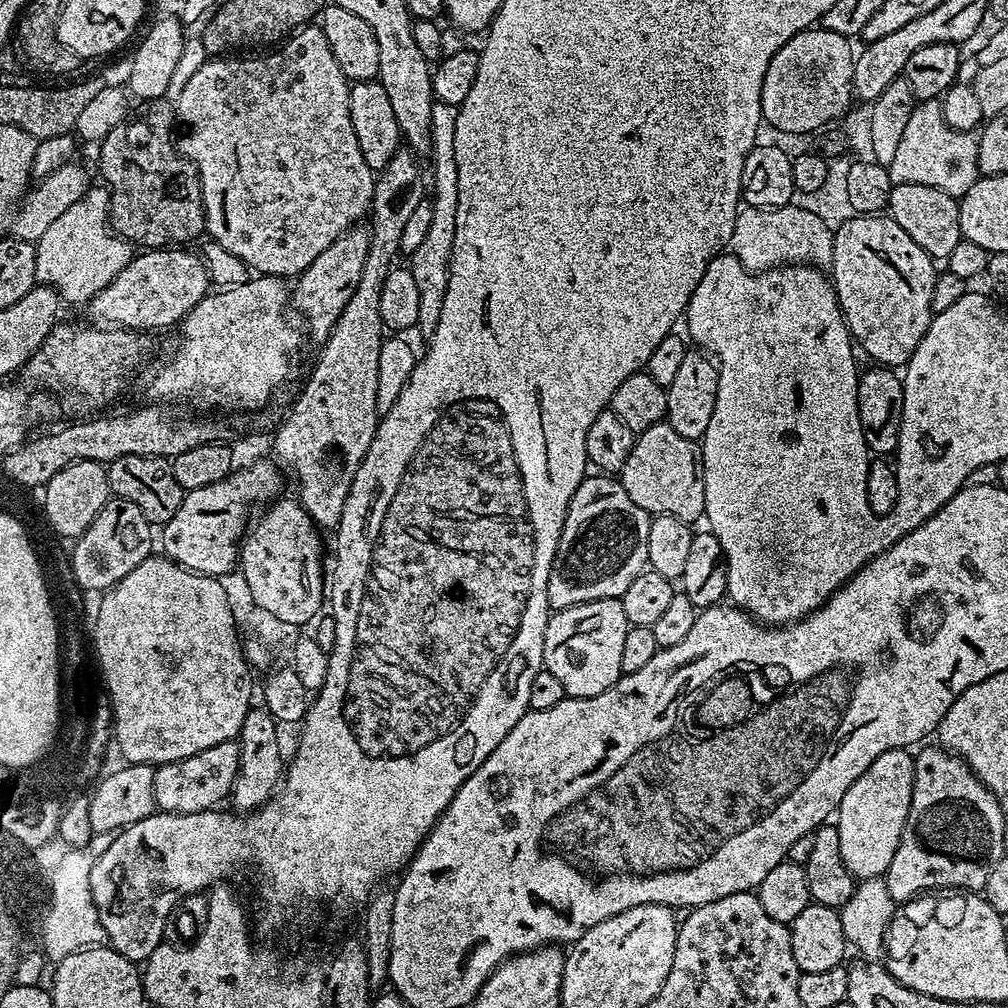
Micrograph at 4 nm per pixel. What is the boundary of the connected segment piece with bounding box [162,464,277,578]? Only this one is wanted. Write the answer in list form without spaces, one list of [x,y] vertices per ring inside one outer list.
[[[252,464],[249,468],[233,471],[231,476],[226,477],[222,482],[214,482],[214,486],[202,486],[198,490],[190,490],[184,493],[182,506],[178,506],[178,514],[170,518],[170,522],[162,525],[164,532],[163,555],[191,572],[200,572],[204,576],[215,576],[217,578],[227,577],[237,567],[241,543],[249,531],[248,515],[252,507],[259,500],[272,502],[276,496],[276,472],[268,464]]]

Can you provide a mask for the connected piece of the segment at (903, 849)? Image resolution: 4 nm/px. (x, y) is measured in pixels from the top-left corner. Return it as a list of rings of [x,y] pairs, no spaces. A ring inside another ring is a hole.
[[[943,747],[928,748],[925,752],[916,752],[914,763],[914,782],[912,783],[912,797],[910,798],[910,810],[908,817],[904,823],[902,830],[902,838],[898,842],[898,850],[894,854],[894,858],[890,862],[886,873],[888,881],[888,889],[892,895],[893,901],[903,902],[912,899],[917,894],[923,894],[933,890],[980,890],[983,889],[986,878],[990,875],[990,870],[994,866],[994,862],[998,862],[998,858],[1005,855],[1006,850],[1002,846],[1002,826],[1006,823],[1006,813],[1000,809],[998,802],[994,798],[994,794],[989,788],[981,782],[976,773],[964,763],[959,755],[953,754],[951,751],[945,750]]]

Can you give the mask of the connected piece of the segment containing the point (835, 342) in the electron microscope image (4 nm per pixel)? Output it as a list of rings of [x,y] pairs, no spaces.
[[[721,254],[713,256],[706,274],[702,274],[702,282],[698,282],[698,290],[694,290],[688,303],[687,320],[687,335],[690,340],[692,335],[691,343],[714,358],[718,365],[718,394],[714,398],[714,414],[710,414],[710,426],[706,426],[706,434],[702,437],[704,516],[708,520],[707,527],[718,538],[724,551],[724,561],[728,567],[727,599],[741,612],[748,613],[753,620],[758,620],[765,626],[794,624],[820,608],[825,598],[831,596],[848,577],[880,555],[890,544],[890,536],[881,517],[872,513],[870,502],[866,498],[870,453],[862,422],[858,418],[860,377],[858,367],[856,368],[857,353],[854,351],[852,335],[848,332],[848,324],[844,321],[844,311],[840,308],[831,279],[815,266],[794,264],[771,268],[769,272],[754,273],[747,272],[736,256]]]

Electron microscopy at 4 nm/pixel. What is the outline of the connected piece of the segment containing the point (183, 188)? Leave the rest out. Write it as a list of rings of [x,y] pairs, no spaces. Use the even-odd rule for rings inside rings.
[[[161,98],[158,100],[149,100],[143,105],[144,108],[137,116],[129,115],[127,119],[121,121],[120,124],[114,126],[104,140],[98,144],[100,149],[100,172],[104,175],[103,183],[106,185],[110,197],[110,224],[119,235],[123,236],[125,240],[131,242],[133,245],[139,246],[144,250],[151,250],[154,248],[166,248],[172,245],[188,246],[191,240],[196,240],[206,232],[206,225],[204,222],[204,199],[202,198],[202,190],[200,189],[200,175],[196,172],[196,166],[183,155],[174,143],[174,136],[172,140],[172,120],[174,124],[174,104],[168,98]]]

